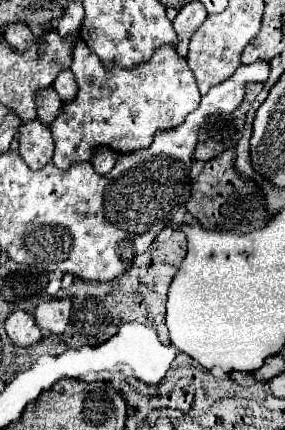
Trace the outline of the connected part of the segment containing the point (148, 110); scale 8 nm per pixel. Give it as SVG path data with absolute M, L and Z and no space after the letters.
M78 41L74 49L72 71L78 79L78 95L76 99L62 105L56 121L50 125L50 131L56 141L52 163L62 171L66 171L74 163L90 161L98 145L106 145L116 153L146 149L150 147L156 131L174 129L182 125L186 115L200 105L200 91L196 87L194 75L188 69L186 59L178 57L178 51L174 45L162 45L162 49L158 49L158 53L150 57L150 61L146 61L146 65L136 65L134 69L106 69L98 59L98 55L94 55L84 41Z

